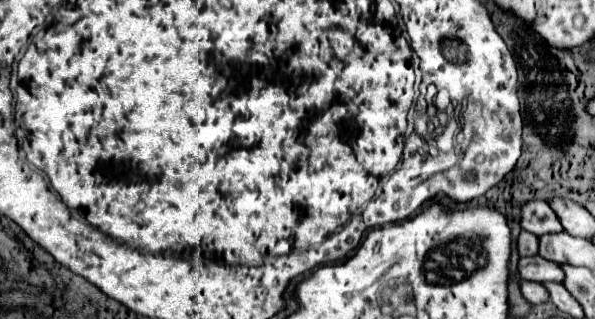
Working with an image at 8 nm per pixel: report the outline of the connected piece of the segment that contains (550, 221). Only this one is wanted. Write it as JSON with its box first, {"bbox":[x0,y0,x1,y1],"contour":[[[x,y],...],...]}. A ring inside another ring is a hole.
{"bbox":[522,201,562,235],"contour":[[[528,201],[522,207],[522,227],[534,235],[562,233],[562,223],[546,201]]]}

